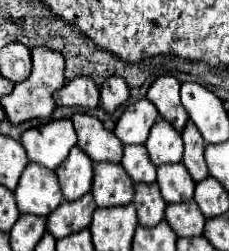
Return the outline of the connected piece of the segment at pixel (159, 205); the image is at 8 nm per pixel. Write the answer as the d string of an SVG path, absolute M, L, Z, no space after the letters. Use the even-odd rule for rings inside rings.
M136 184L134 204L138 210L138 222L142 226L156 226L164 218L166 202L160 196L158 184Z

